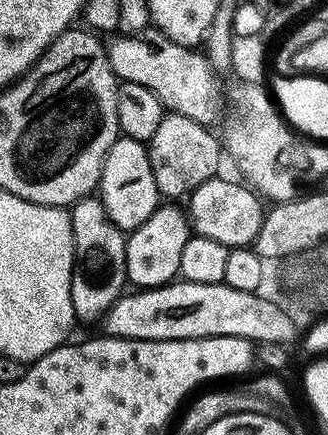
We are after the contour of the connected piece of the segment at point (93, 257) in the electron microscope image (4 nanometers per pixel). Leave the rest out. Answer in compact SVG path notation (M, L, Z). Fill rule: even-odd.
M89 196L73 203L69 215L76 257L72 265L72 279L70 280L72 313L77 323L96 324L125 293L128 282L126 236L107 216L105 206L97 197Z

